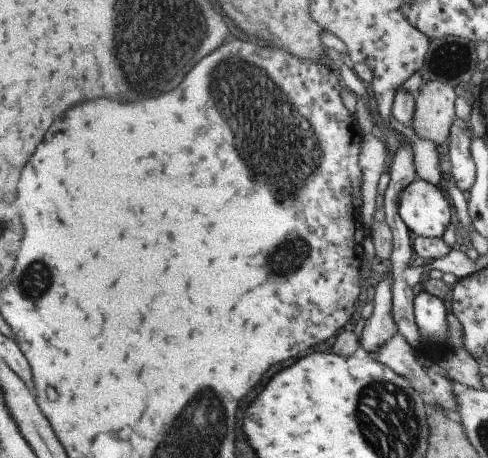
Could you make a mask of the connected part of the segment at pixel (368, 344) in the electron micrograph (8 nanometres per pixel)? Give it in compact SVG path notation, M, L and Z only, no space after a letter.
M385 274L378 279L376 288L371 288L371 298L374 302L374 312L366 320L360 345L372 358L378 356L378 348L384 346L392 338L392 334L399 334L392 318L392 276Z

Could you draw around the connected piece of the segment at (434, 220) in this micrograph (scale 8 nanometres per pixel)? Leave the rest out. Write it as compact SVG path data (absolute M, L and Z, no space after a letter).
M416 180L400 194L398 213L417 237L442 238L451 224L452 208L436 182Z

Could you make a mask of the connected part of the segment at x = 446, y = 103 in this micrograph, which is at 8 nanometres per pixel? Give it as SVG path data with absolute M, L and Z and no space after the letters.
M426 82L415 97L415 114L412 128L416 135L440 146L446 142L452 124L457 119L455 100L457 95L450 84Z

